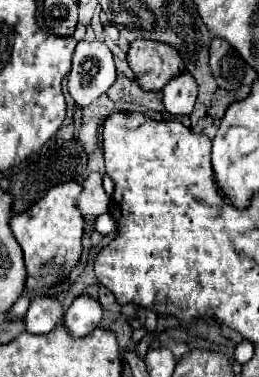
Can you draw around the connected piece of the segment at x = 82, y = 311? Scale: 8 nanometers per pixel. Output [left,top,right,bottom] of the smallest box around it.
[63,294,103,338]

